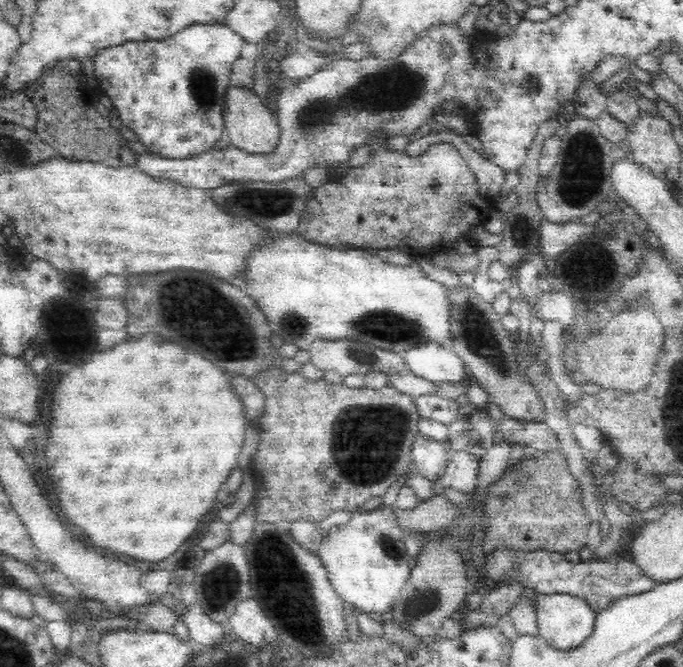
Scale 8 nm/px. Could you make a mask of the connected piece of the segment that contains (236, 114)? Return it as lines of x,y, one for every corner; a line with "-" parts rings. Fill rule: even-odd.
230,87
225,102
226,137
230,144
236,146
243,153
253,157
269,157
279,147
281,140
281,126
274,114
266,108
265,101
253,91

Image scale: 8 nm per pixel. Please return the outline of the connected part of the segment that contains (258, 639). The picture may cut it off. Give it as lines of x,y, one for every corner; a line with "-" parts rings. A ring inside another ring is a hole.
253,598
237,604
236,610
230,615
230,630
236,636
236,640
250,646
251,649
259,651
264,648
269,649
271,642
276,640
276,630
272,626
272,622
262,614
262,610
258,608
256,601

